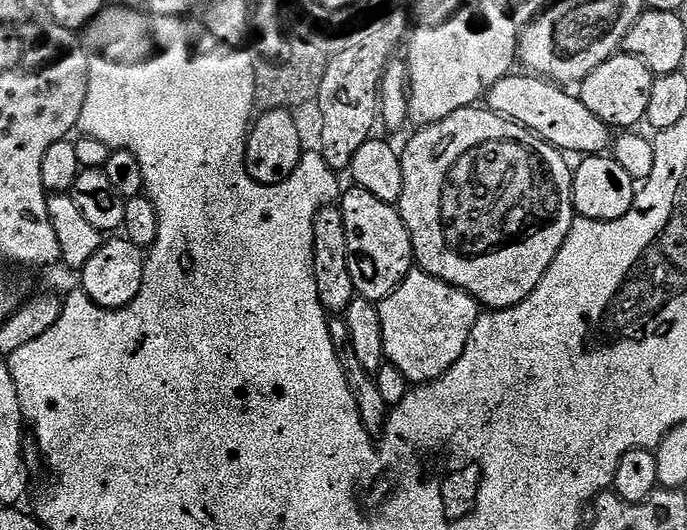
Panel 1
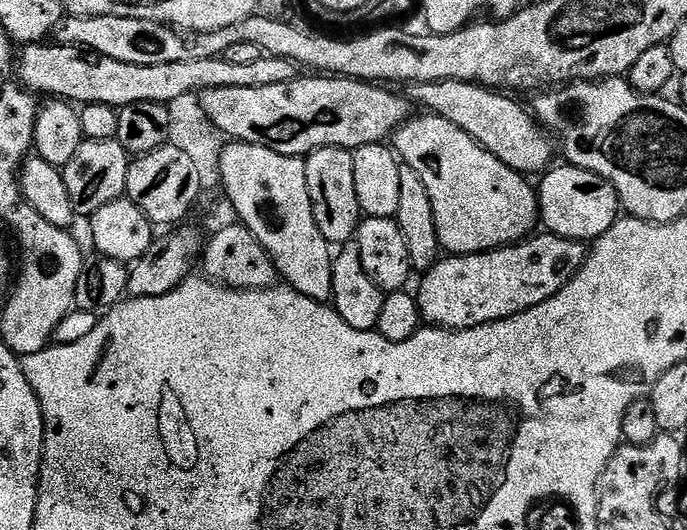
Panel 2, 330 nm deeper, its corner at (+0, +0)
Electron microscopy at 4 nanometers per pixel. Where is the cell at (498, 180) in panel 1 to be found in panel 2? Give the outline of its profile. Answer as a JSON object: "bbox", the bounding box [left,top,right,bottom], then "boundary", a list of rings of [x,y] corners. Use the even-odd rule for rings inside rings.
{"bbox":[394,114,540,256],"boundary":[[[431,114],[425,117],[425,120],[410,118],[400,125],[394,148],[403,163],[418,170],[426,190],[430,190],[430,206],[434,206],[434,226],[438,226],[441,249],[453,256],[476,256],[479,252],[494,252],[531,237],[532,227],[540,220],[540,202],[537,189],[528,185],[529,177],[494,158],[490,150],[470,138],[466,130],[454,126],[454,122]]]}

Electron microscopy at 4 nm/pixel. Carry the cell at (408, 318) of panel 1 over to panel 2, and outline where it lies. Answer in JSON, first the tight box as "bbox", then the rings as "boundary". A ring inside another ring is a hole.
{"bbox":[415,234,586,328],"boundary":[[[551,234],[533,235],[523,242],[498,248],[494,252],[479,252],[476,256],[445,255],[437,260],[433,268],[423,273],[420,292],[415,293],[420,307],[423,323],[437,328],[477,328],[483,324],[492,324],[496,320],[505,320],[530,310],[558,294],[562,286],[571,282],[584,265],[586,248],[583,243],[567,240]]]}

